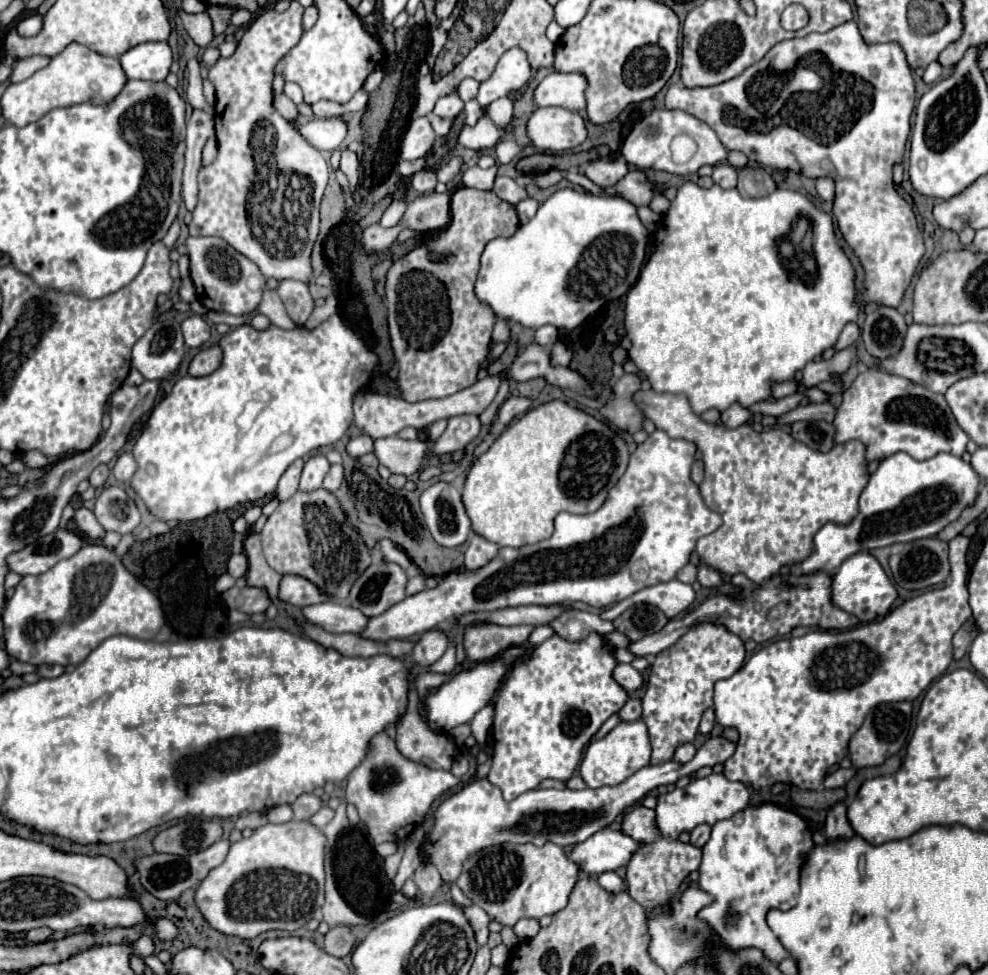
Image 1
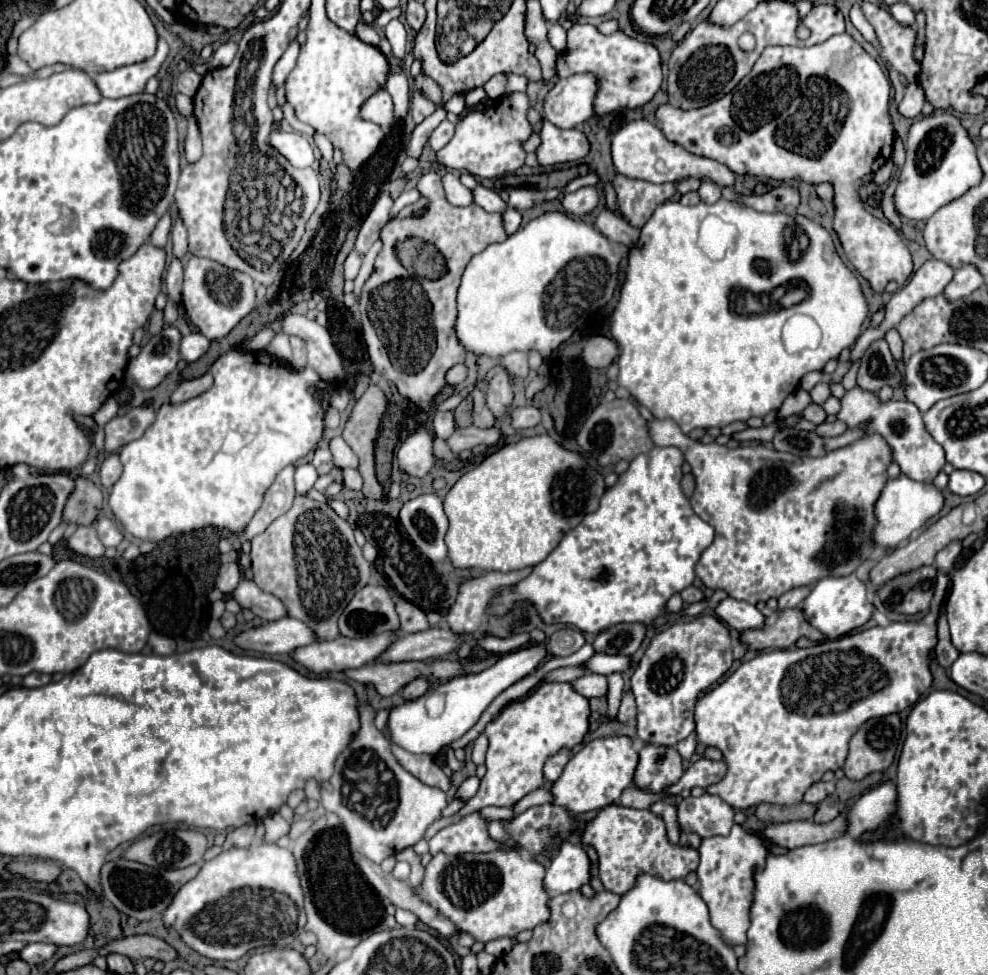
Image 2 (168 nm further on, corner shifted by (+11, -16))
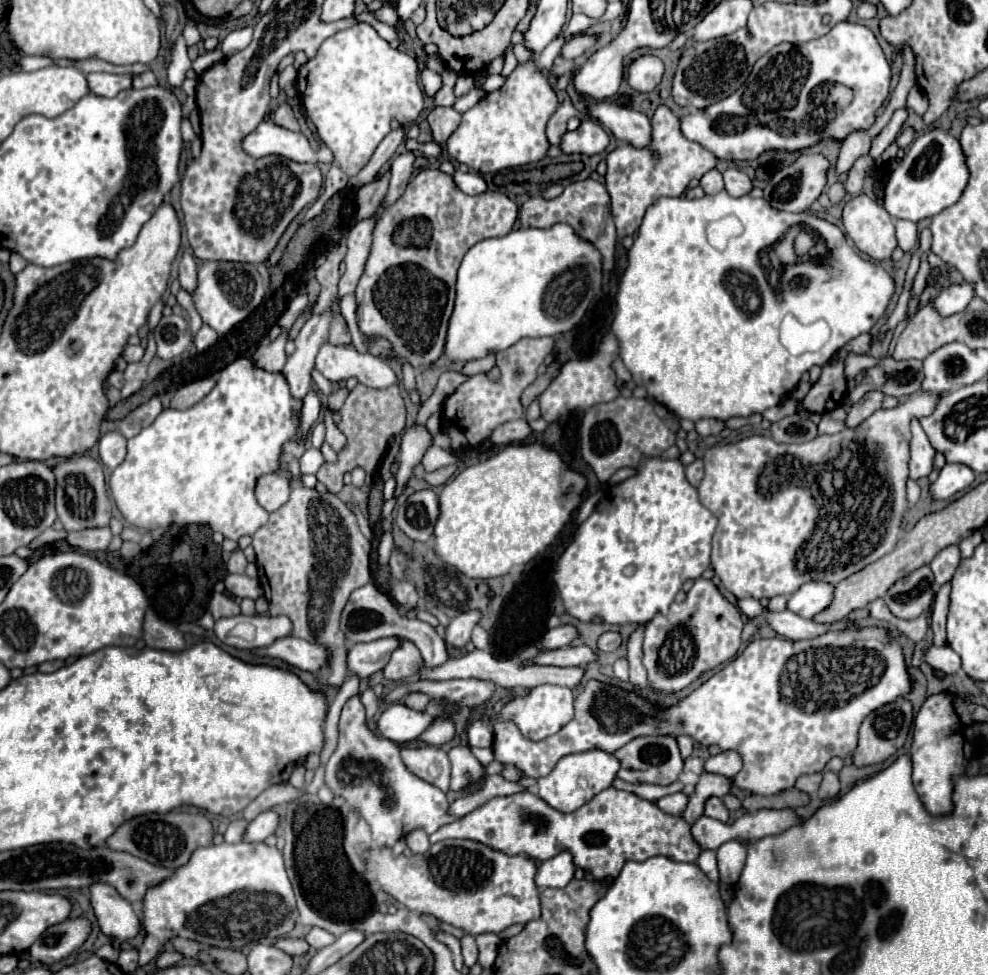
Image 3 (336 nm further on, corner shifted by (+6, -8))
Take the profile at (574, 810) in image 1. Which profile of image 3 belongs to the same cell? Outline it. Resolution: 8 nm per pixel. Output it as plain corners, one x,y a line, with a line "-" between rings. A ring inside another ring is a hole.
721,752
705,760
705,772
729,776
729,778
733,778
741,770
741,766
743,766
741,756
737,752

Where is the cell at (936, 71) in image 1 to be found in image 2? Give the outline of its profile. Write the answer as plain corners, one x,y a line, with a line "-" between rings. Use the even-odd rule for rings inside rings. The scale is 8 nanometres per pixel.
912,82
912,84
908,84
906,94
904,94
902,102
898,104
898,112
904,118
916,118
922,110
922,104
924,104
924,90
916,82

